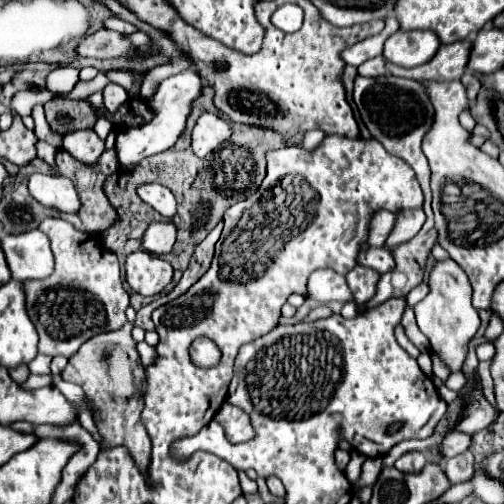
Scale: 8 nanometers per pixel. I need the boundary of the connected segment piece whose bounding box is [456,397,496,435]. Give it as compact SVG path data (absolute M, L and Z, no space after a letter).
M482 397L480 403L478 403L478 407L474 407L474 411L470 411L470 415L466 415L466 419L462 419L462 423L458 423L456 429L474 435L476 431L488 427L494 421L494 415L496 415L494 407Z

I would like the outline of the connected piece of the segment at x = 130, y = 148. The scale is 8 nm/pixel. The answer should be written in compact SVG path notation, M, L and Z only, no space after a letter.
M194 67L188 69L188 71L182 71L182 73L174 75L174 77L164 79L160 83L156 95L150 99L150 109L154 113L152 121L148 125L140 125L140 127L132 127L132 129L122 129L118 133L116 153L118 153L120 169L132 169L140 159L170 149L180 139L180 135L184 133L188 115L192 111L192 103L202 95L204 85L206 85L204 79L200 77L200 73Z

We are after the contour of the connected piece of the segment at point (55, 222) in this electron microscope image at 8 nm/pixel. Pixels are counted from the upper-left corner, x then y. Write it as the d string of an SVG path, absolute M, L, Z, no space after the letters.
M44 219L40 229L50 237L56 259L56 269L50 277L24 283L26 307L40 335L38 351L50 357L72 357L78 347L90 337L120 329L126 323L130 295L122 287L118 257L100 247L94 235L74 229L60 219Z

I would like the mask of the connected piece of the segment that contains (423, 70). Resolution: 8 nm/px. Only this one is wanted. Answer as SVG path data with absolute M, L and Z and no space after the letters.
M458 41L450 45L440 45L438 55L434 55L434 59L430 63L424 63L422 67L402 69L388 61L386 61L386 67L392 75L408 77L408 79L438 79L438 81L460 79L468 63L470 49L472 49L470 41Z

